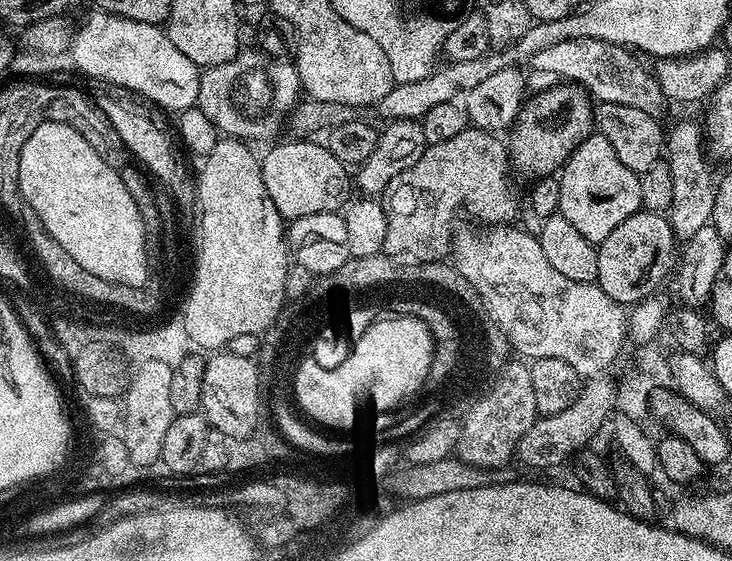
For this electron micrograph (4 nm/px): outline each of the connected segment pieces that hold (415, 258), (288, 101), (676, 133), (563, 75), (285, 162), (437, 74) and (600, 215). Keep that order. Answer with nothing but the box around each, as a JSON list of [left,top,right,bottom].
[[382,127,516,264],[198,50,302,140],[666,120,716,242],[530,36,670,121],[260,138,350,222],[376,51,512,120],[558,134,642,246]]

